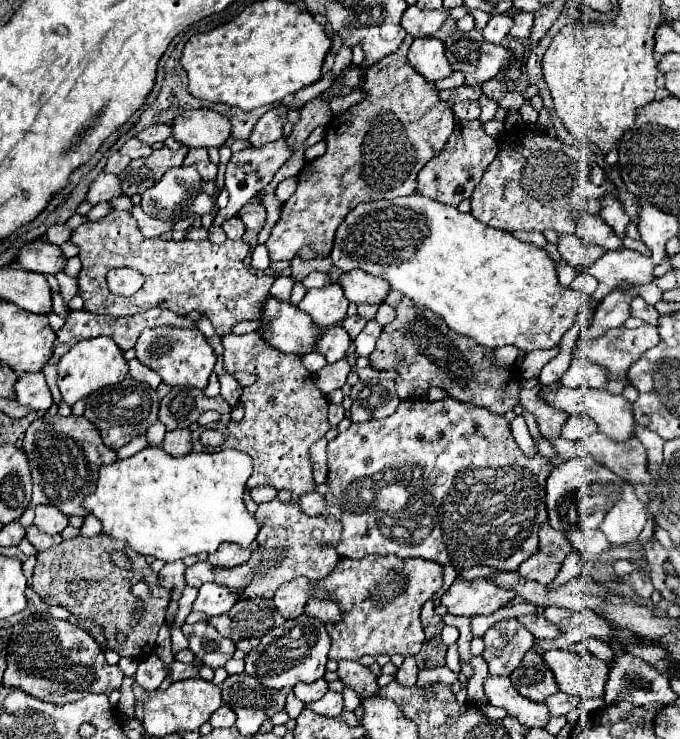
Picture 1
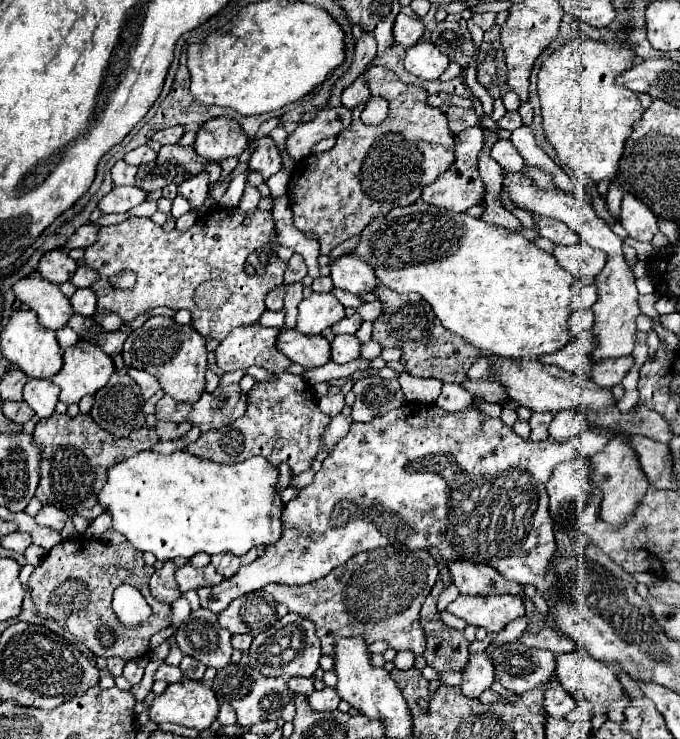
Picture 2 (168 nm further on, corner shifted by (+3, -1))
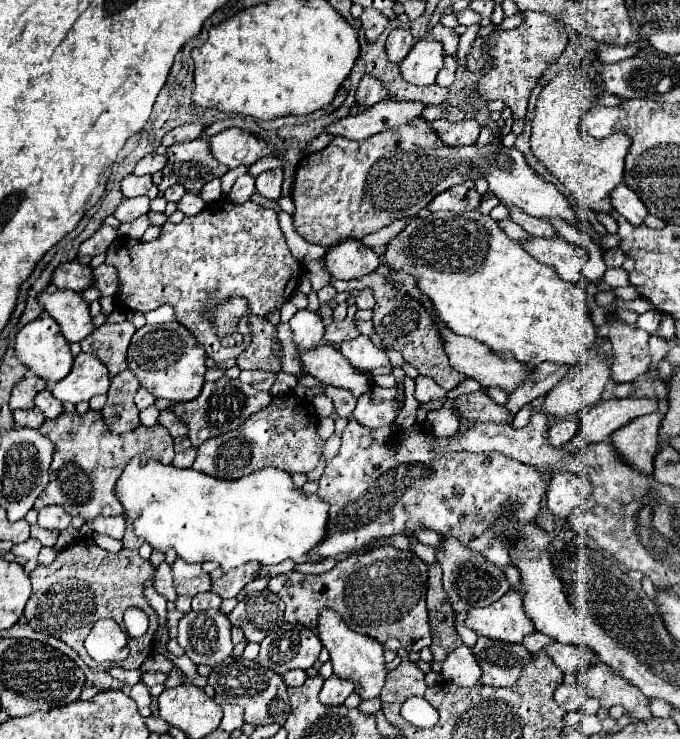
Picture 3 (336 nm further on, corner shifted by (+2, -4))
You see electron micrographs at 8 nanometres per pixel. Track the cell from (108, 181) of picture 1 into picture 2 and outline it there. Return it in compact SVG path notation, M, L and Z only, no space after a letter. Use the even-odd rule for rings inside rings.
M115 186L101 202L99 208L105 214L123 214L129 212L131 208L135 208L137 204L141 204L145 200L145 192L141 188L135 186Z

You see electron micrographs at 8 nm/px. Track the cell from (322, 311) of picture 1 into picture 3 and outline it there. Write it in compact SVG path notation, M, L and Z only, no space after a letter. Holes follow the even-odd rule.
M300 309L290 319L290 327L294 331L294 343L298 349L314 349L322 341L324 323L316 311Z

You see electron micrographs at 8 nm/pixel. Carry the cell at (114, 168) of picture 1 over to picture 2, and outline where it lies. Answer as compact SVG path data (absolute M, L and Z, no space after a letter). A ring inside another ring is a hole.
M119 160L119 162L113 166L111 176L113 176L115 186L137 186L137 180L135 180L137 168L125 164L123 160Z

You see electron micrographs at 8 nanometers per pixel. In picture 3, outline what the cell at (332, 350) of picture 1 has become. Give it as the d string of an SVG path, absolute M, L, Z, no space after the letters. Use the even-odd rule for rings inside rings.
M360 335L356 339L344 341L340 347L342 355L348 359L348 363L358 371L370 371L374 367L388 365L388 357L382 349L378 349L370 337Z

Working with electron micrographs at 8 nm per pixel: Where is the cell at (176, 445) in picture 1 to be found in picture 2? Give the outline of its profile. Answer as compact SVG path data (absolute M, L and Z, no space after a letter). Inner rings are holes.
M159 420L157 426L155 426L155 430L157 430L157 434L159 434L161 440L175 440L175 438L185 436L185 434L191 430L191 426L193 426L193 424L189 424L189 422L175 424L175 422L161 422L161 420Z

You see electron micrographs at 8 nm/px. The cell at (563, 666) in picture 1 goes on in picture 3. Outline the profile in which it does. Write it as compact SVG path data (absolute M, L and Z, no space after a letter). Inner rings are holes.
M600 661L590 663L582 673L574 675L574 681L578 685L584 685L592 697L600 701L602 709L610 709L614 705L624 707L624 711L632 719L650 719L648 699L638 691L638 687L626 683L626 679L612 675L612 671L602 665Z

